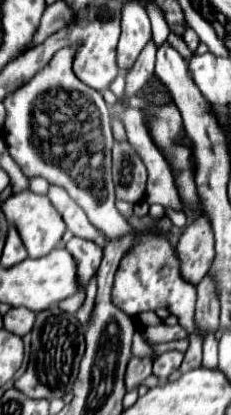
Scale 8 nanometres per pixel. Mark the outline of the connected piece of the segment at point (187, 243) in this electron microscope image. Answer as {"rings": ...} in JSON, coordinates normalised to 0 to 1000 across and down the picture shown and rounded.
{"rings":[[[857,520],[814,540],[762,593],[779,622],[788,665],[831,684],[857,684],[918,641],[926,627],[926,559],[900,520]]]}

